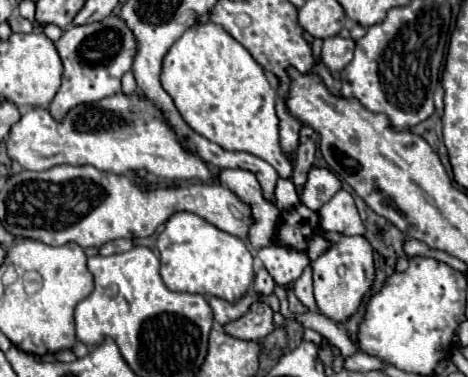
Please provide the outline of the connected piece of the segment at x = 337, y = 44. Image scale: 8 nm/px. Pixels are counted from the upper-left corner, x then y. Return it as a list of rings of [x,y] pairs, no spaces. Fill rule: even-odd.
[[[340,35],[324,39],[322,43],[322,63],[332,71],[342,71],[344,65],[348,65],[352,61],[354,55],[354,41],[352,39],[344,39]]]

